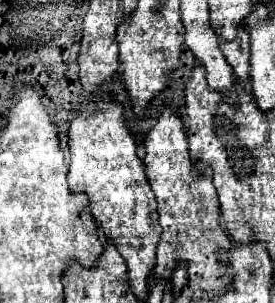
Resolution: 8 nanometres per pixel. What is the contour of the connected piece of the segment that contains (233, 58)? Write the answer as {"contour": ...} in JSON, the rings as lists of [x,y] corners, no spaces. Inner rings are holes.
{"contour":[[[241,29],[233,41],[219,41],[219,43],[221,43],[221,51],[223,51],[227,63],[233,67],[237,79],[243,83],[251,83],[251,75],[249,75],[251,43],[249,43],[247,29]]]}

